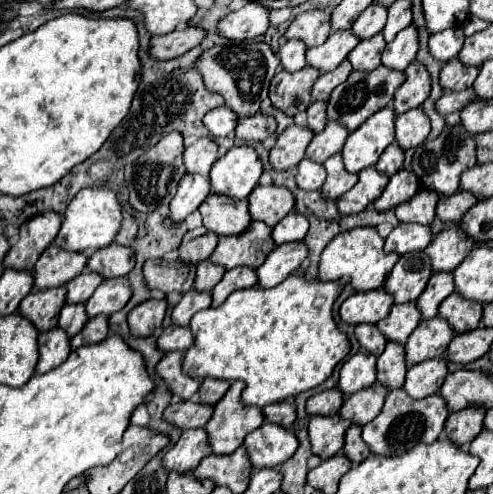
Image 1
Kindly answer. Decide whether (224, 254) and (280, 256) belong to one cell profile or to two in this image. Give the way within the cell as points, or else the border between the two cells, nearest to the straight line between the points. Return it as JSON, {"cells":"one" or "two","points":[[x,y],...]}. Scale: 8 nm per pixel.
{"cells":"two","points":[[256,270],[265,262],[265,259],[267,259],[267,255],[271,254],[271,251],[273,251],[276,245]]}

